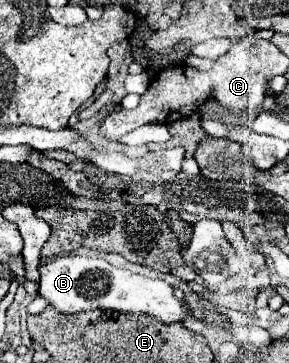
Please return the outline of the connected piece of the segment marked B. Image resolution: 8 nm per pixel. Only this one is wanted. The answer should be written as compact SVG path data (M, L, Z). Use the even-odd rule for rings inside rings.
M58 256L40 266L42 282L40 296L52 306L58 308L60 314L76 314L82 310L114 310L120 314L134 316L152 316L164 324L184 322L194 316L194 312L174 296L174 290L168 282L134 274L130 270L112 266L104 258L88 258L88 256Z

